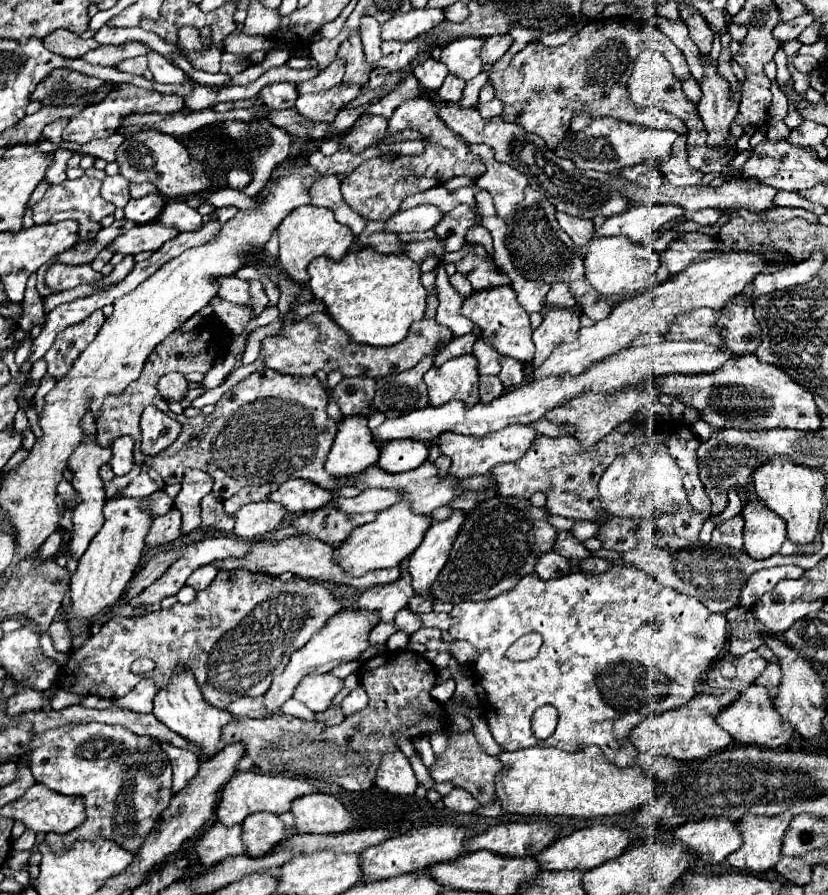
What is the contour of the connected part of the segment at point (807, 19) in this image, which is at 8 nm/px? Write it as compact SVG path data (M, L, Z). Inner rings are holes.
M800 15L788 23L780 23L776 29L774 29L774 37L780 39L780 41L790 41L790 39L796 39L808 25L812 23L812 15Z

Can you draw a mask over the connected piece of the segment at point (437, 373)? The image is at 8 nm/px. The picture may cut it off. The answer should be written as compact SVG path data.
M462 355L456 357L442 367L432 367L424 375L424 383L428 387L430 405L438 407L448 401L462 401L466 407L478 403L478 371L476 357Z

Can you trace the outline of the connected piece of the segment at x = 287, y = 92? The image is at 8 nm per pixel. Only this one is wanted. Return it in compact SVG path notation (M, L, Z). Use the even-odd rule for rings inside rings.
M274 83L264 87L260 91L260 97L264 99L264 105L268 109L288 109L288 107L294 107L298 99L298 91L296 91L296 85L292 83Z

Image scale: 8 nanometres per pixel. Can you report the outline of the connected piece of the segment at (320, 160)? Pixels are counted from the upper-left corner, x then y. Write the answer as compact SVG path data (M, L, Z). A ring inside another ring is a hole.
M366 149L357 155L347 150L340 150L329 157L324 157L320 151L314 151L314 165L318 165L316 169L322 176L350 175L362 161L378 157L378 153L380 153L378 149Z

